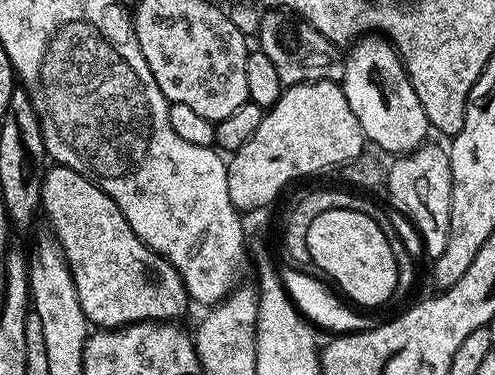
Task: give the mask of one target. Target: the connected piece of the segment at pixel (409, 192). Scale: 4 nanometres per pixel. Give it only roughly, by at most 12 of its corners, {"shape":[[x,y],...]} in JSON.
{"shape":[[451,155],[394,158],[386,192],[431,259],[449,243]]}

